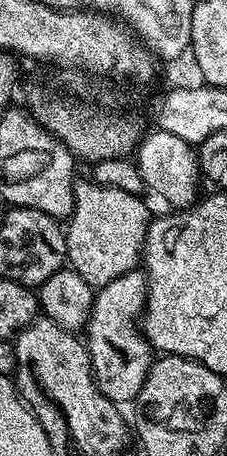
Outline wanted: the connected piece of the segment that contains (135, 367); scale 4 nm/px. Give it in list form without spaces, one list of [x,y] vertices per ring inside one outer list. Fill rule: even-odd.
[[[134,269],[96,288],[89,322],[83,328],[83,342],[89,348],[89,360],[103,397],[118,405],[132,404],[143,389],[143,381],[152,367],[155,352],[139,330],[139,316],[145,309],[147,280],[144,270]]]

